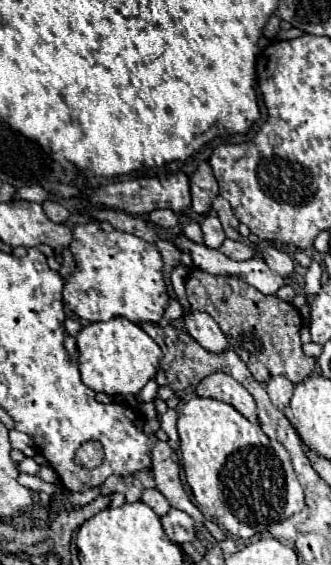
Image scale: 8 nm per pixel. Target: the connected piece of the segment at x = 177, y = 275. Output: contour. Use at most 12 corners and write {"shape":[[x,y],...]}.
{"shape":[[174,267],[172,285],[178,295],[178,301],[190,313],[192,307],[188,303],[184,291],[184,279],[188,275],[186,267]]}

